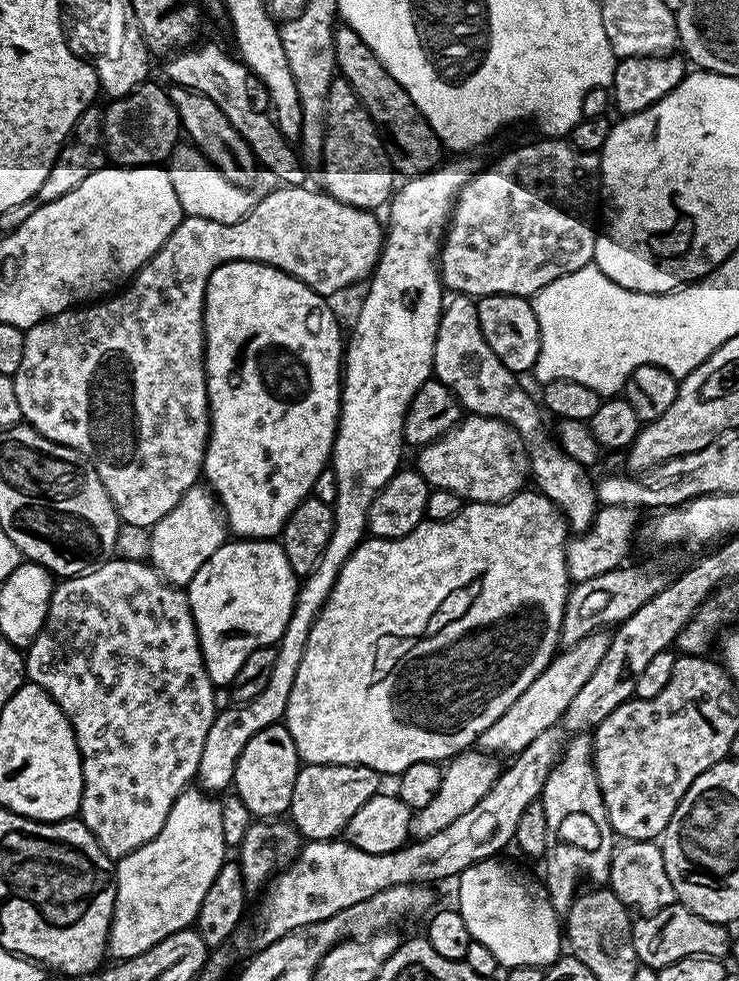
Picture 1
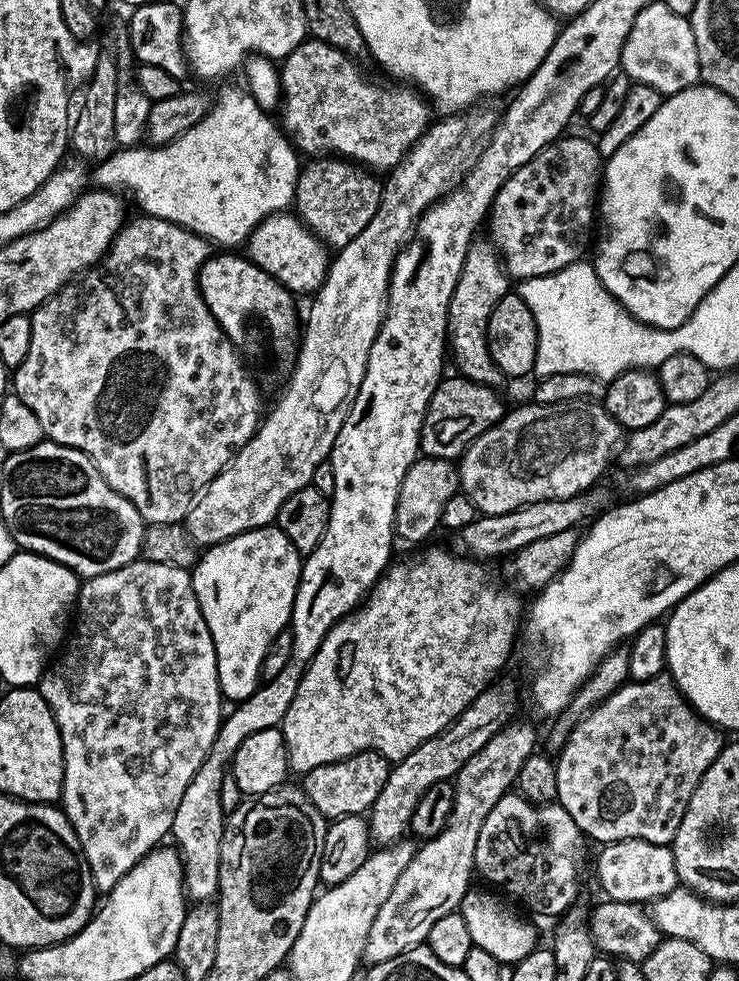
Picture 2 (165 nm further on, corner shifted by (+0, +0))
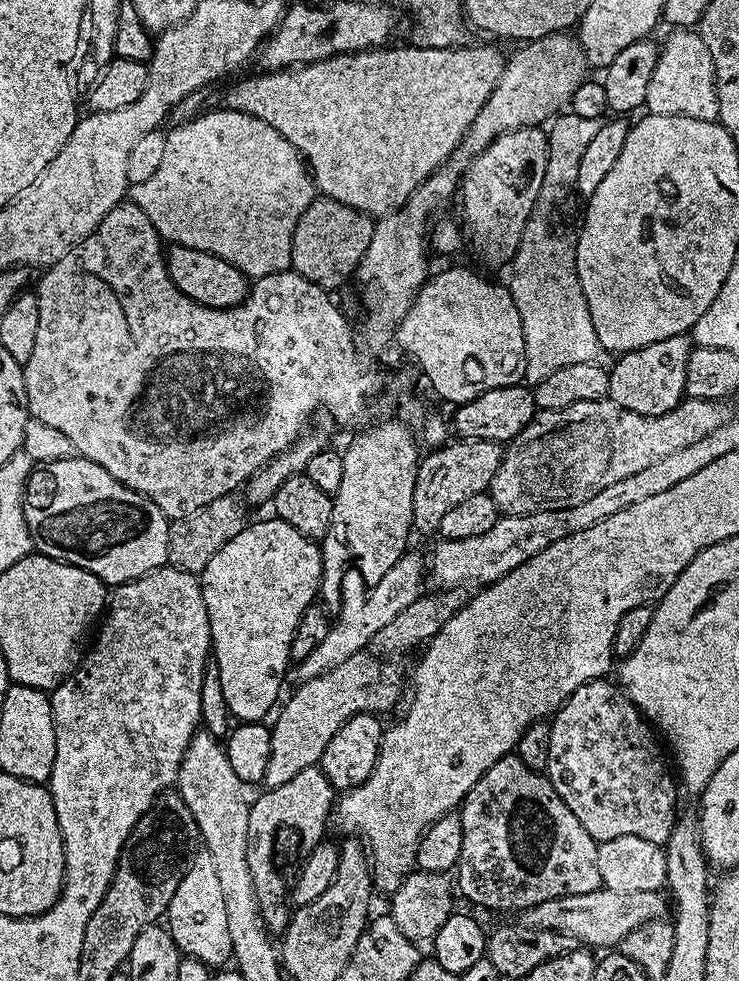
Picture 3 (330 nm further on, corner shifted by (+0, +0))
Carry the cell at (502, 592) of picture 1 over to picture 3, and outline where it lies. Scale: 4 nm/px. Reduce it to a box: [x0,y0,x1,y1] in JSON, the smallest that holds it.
[262,651,400,789]

